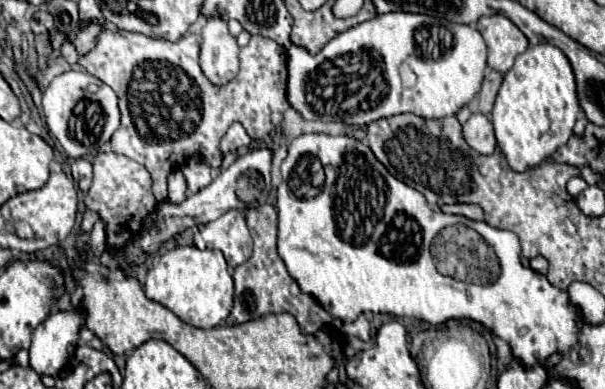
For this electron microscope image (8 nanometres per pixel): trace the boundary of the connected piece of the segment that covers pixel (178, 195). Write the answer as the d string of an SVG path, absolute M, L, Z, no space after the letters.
M173 171L169 175L169 201L181 203L187 199L187 181L181 171Z

